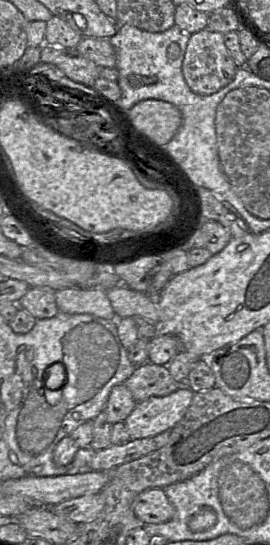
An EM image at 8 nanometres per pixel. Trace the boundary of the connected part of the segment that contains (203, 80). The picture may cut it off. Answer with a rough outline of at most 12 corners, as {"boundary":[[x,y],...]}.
{"boundary":[[189,35],[182,73],[198,95],[218,92],[237,66],[223,35]]}

